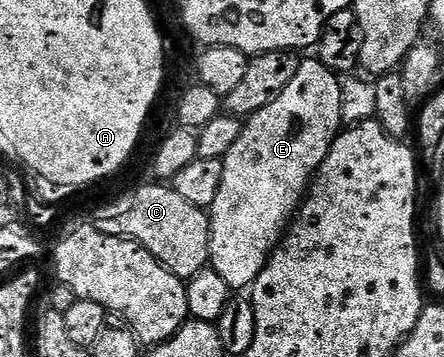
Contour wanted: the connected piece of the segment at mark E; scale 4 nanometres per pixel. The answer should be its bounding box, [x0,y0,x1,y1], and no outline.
[210,58,342,290]

